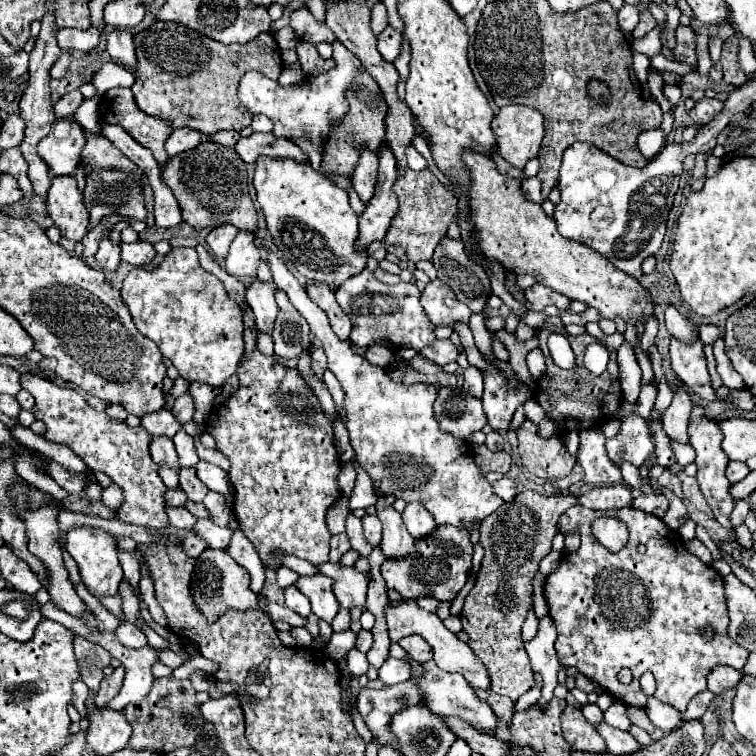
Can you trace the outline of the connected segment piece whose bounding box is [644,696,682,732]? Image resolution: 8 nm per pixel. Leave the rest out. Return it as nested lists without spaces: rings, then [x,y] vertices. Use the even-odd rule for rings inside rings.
[[[654,696],[648,698],[648,704],[646,704],[644,710],[646,710],[646,714],[648,714],[648,718],[652,720],[654,726],[658,726],[658,728],[664,726],[664,728],[668,728],[668,732],[682,722],[682,714],[676,708],[672,708],[670,704],[660,702]]]

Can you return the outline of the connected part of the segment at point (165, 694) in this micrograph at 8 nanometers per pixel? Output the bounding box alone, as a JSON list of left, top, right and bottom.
[124,678,206,752]

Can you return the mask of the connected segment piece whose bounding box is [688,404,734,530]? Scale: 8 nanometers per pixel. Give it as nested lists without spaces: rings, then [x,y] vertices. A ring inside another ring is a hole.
[[[694,404],[692,408],[692,416],[690,416],[690,426],[688,426],[688,434],[690,434],[690,444],[692,448],[696,450],[696,460],[694,464],[698,466],[698,474],[696,474],[696,480],[700,484],[700,490],[704,494],[704,498],[708,500],[710,506],[714,506],[714,512],[716,512],[716,520],[726,526],[728,530],[732,528],[730,524],[730,514],[732,514],[732,508],[734,508],[734,500],[730,498],[728,494],[728,488],[730,488],[730,482],[724,474],[730,458],[726,456],[726,452],[722,450],[722,430],[718,428],[718,422],[712,420],[710,416],[706,416],[706,410],[700,406],[700,404]]]

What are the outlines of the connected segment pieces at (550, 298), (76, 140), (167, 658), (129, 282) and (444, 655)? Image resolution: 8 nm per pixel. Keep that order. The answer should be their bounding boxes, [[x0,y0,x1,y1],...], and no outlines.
[[524,283,571,312],[38,118,84,176],[160,650,184,668],[122,248,244,386],[386,602,490,692]]

